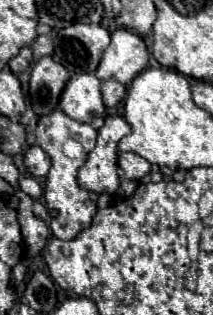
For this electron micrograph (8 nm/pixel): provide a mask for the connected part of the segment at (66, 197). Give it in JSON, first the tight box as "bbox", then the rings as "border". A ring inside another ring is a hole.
{"bbox":[36,110,98,240],"border":[[[54,110],[48,116],[42,116],[36,126],[36,144],[50,156],[52,168],[46,178],[46,188],[44,188],[44,200],[48,208],[54,208],[58,212],[50,222],[50,230],[56,238],[60,240],[72,240],[80,234],[80,230],[88,228],[92,224],[92,218],[96,214],[96,200],[98,196],[80,188],[76,174],[78,168],[86,162],[90,150],[96,144],[96,130],[90,124],[76,122],[62,110]],[[66,144],[65,150],[62,146]]]}

